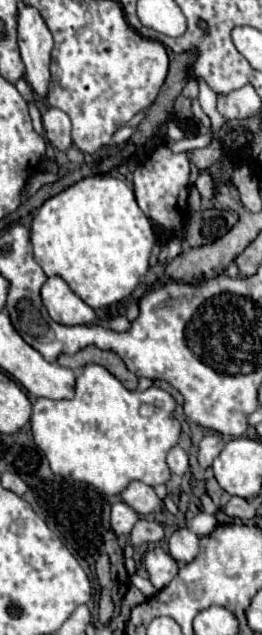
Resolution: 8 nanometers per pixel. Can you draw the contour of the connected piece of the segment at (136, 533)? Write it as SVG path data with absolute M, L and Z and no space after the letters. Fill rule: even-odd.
M139 519L131 531L131 539L135 545L143 543L157 543L163 539L163 527L157 521L147 521Z

